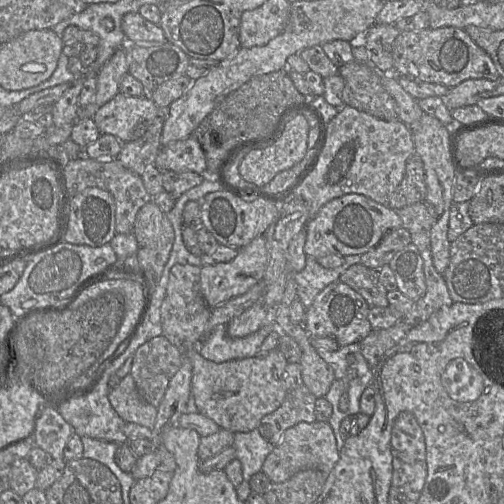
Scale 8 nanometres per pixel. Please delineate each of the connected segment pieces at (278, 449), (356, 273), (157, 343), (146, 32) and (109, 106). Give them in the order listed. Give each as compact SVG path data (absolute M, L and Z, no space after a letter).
M300 422L287 429L279 443L266 457L262 471L272 483L282 483L305 469L317 469L329 474L340 458L334 432L328 422Z
M353 264L339 278L339 280L359 293L372 307L387 307L387 290L378 278L378 270L370 269L362 264Z
M163 335L141 345L133 355L130 370L139 395L158 407L170 379L179 370L183 354Z
M139 12L123 16L122 30L128 45L153 46L167 41L163 29L143 18Z
M119 92L97 110L93 120L101 134L111 134L121 143L126 143L137 138L138 131L145 131L147 124L162 115L162 112L149 95L133 97Z

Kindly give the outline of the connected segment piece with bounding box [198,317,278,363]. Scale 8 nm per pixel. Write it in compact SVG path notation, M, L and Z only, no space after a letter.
M277 317L275 325L267 325L259 329L258 331L243 337L243 338L232 338L227 333L227 325L221 324L215 328L214 331L208 335L202 343L198 345L198 351L200 355L215 363L223 363L230 360L244 359L255 357L260 346L266 339L266 337L278 329Z

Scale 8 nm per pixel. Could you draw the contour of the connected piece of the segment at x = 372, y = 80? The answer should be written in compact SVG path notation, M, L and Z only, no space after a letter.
M352 61L340 66L338 75L344 80L344 105L382 120L398 119L395 101L383 87L381 74L371 64Z

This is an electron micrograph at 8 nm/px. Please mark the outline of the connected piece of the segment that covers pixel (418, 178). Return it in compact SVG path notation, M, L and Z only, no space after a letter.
M413 153L406 161L405 175L390 197L387 206L393 210L417 202L424 202L426 196L426 180L422 160Z

